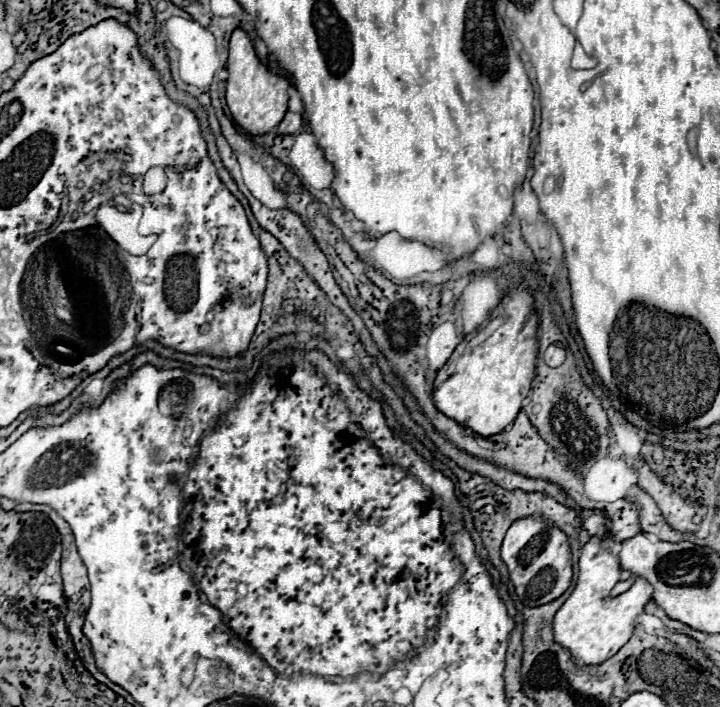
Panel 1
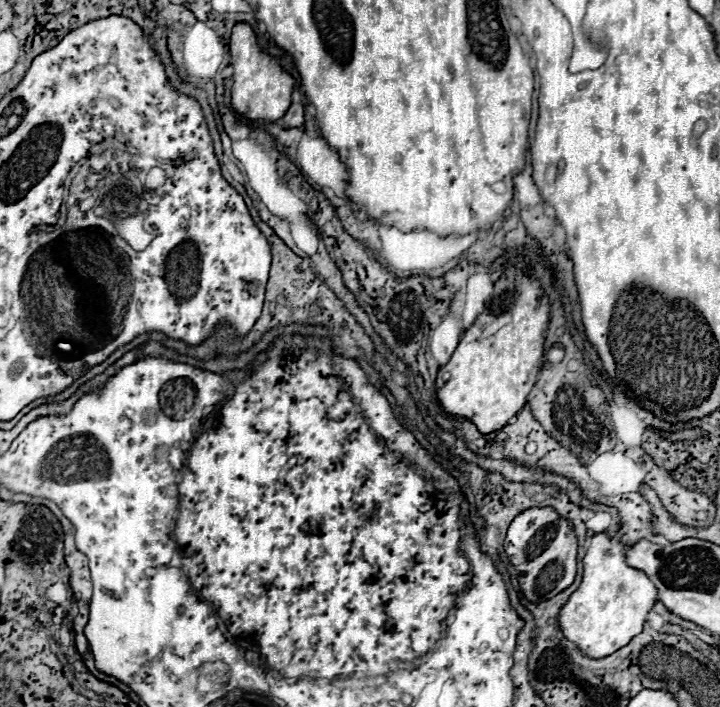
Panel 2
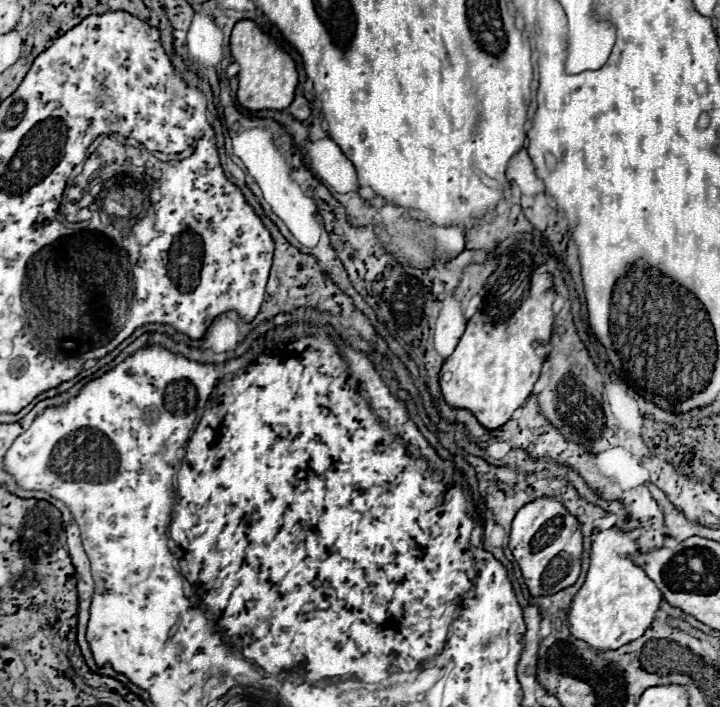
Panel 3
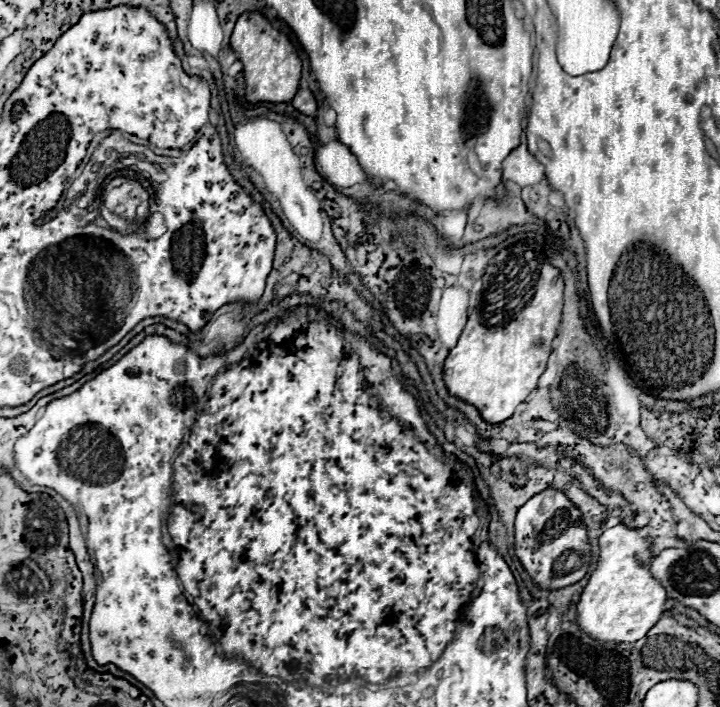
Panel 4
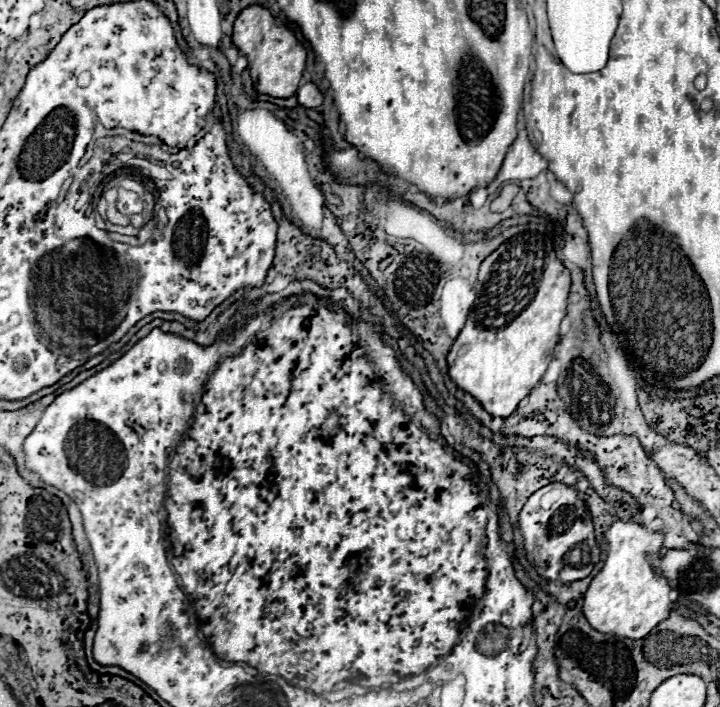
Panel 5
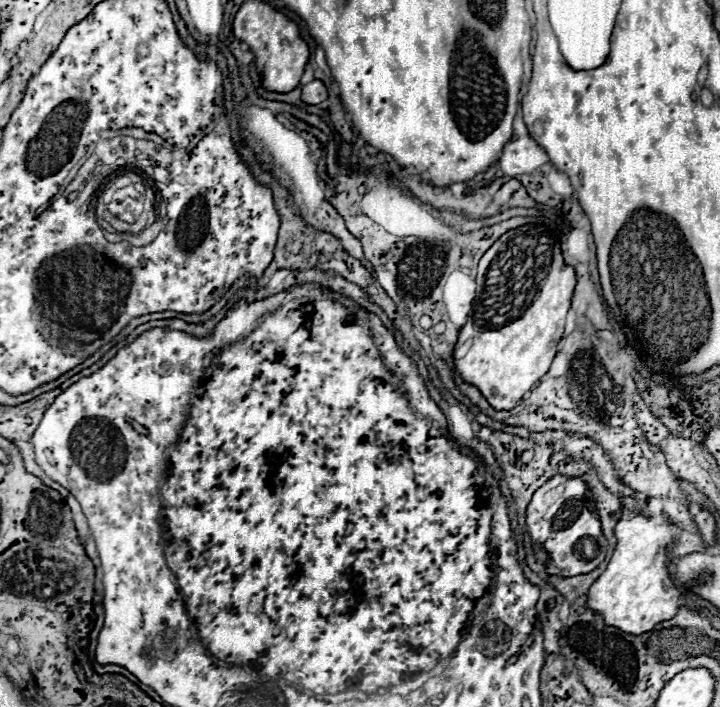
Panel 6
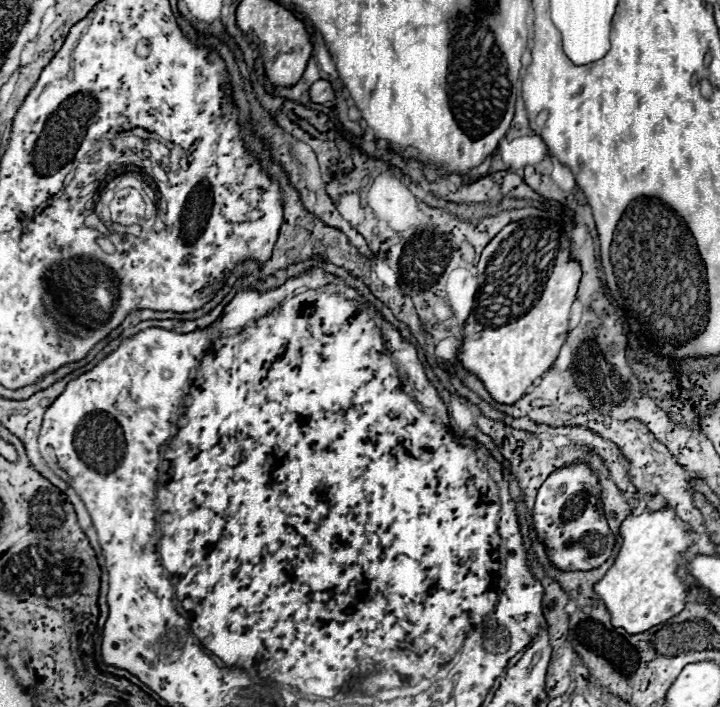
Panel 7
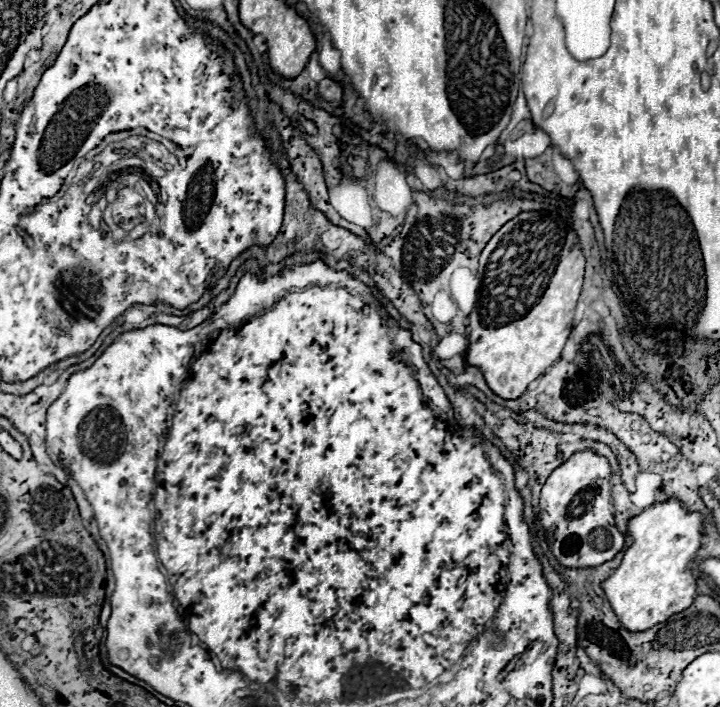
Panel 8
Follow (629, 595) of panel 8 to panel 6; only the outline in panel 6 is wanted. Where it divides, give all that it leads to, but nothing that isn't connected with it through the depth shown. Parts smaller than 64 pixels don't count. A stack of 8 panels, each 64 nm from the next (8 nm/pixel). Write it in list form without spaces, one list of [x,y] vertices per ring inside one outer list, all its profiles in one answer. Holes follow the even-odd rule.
[[[636,516],[632,520],[620,520],[614,528],[614,538],[616,538],[616,548],[612,552],[612,558],[606,566],[606,570],[594,580],[594,584],[588,590],[588,608],[592,612],[598,612],[604,620],[606,626],[614,626],[626,634],[640,636],[644,632],[650,632],[656,624],[670,620],[676,610],[678,610],[678,598],[680,592],[674,586],[672,578],[668,576],[668,544],[674,540],[674,532],[670,530],[670,524],[654,524],[654,520]]]

